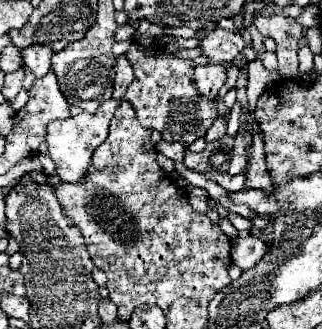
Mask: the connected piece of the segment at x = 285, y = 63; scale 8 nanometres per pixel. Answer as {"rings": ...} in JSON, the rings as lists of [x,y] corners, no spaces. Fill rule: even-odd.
{"rings":[[[256,16],[254,24],[262,36],[276,42],[280,76],[294,78],[298,74],[298,40],[304,36],[304,28],[296,18],[286,16]]]}

